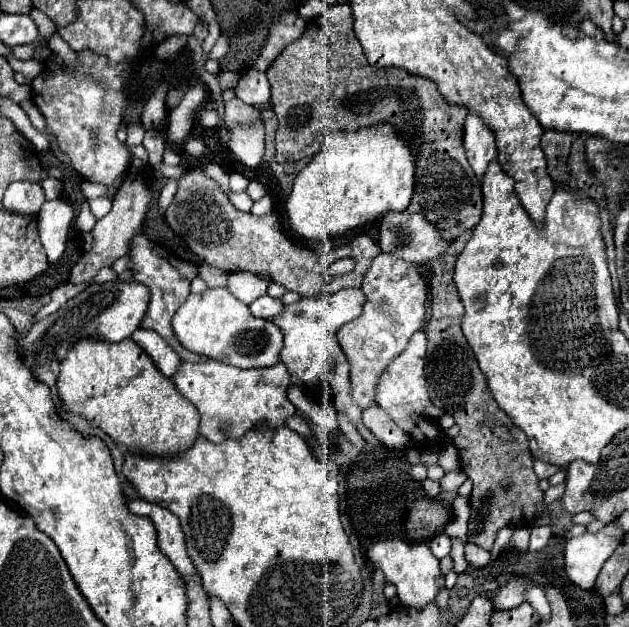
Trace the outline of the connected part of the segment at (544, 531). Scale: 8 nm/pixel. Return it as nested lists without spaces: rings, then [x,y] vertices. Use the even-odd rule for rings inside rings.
[[[535,526],[535,528],[531,528],[531,542],[529,542],[529,550],[533,550],[533,552],[541,550],[543,546],[547,546],[547,542],[549,542],[549,538],[551,538],[551,536],[553,536],[551,526]]]

